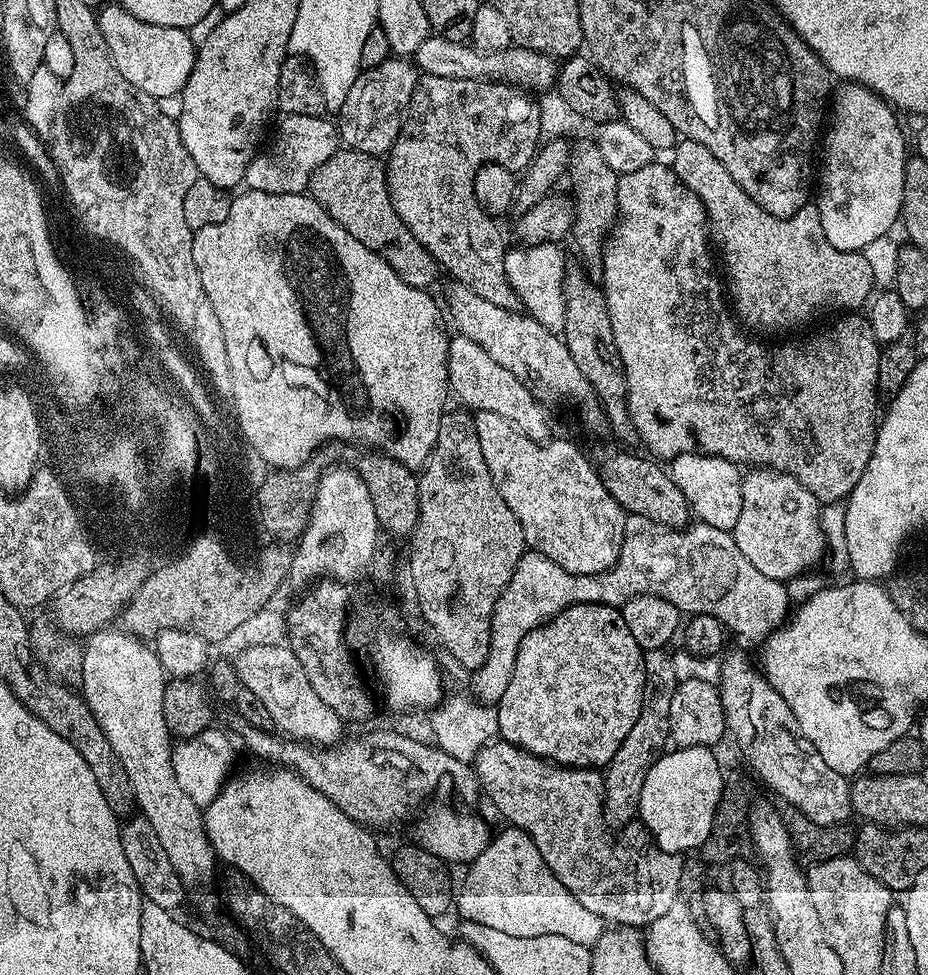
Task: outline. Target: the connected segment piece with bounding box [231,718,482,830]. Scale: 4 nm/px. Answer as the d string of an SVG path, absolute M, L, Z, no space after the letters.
M239 718L233 721L231 731L238 740L240 735L239 743L244 743L260 759L257 761L291 768L314 790L326 794L342 814L372 830L398 823L416 800L430 795L443 782L444 776L452 779L457 794L464 800L479 797L482 792L471 763L455 760L437 746L423 744L397 730L372 732L368 740L344 738L335 746L313 746L303 740L289 740L267 728L250 726L250 722Z

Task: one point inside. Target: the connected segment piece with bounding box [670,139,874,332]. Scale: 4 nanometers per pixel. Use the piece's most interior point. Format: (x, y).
(800, 274)

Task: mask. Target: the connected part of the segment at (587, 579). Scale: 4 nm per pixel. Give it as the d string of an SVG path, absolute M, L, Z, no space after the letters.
M625 515L622 550L610 566L610 570L599 572L593 576L579 576L562 570L550 558L529 551L520 561L510 578L510 582L498 598L492 615L492 637L486 660L481 668L475 669L472 676L471 694L484 705L495 706L500 703L502 694L506 694L506 686L510 683L510 674L514 674L514 658L518 654L518 646L522 638L530 630L534 630L545 620L551 620L562 610L575 604L610 604L623 606L635 596L657 596L666 598L682 614L710 614L724 623L729 633L737 632L744 640L763 642L771 632L775 632L790 616L788 608L788 592L781 581L766 578L762 570L750 563L750 558L738 550L738 542L732 532L718 530L709 524L692 522L683 530L679 528L663 528L645 516Z

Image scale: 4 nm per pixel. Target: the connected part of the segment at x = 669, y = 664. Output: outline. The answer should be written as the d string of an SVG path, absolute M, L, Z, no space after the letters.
M647 649L644 653L644 675L642 710L634 726L626 734L625 741L618 746L617 753L602 774L605 815L611 821L614 819L622 824L635 819L646 774L657 758L663 755L670 740L670 705L678 683L672 656L665 649Z

